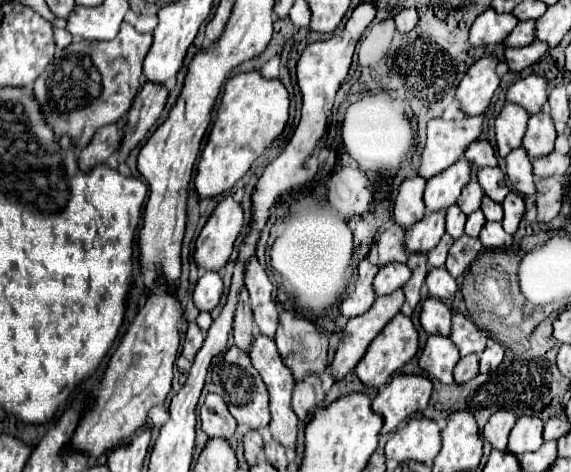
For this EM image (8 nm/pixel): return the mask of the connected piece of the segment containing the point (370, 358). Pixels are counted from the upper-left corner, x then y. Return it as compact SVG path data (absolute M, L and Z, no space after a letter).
M397 313L379 333L379 337L375 337L367 349L367 353L363 355L363 359L359 361L359 365L355 367L355 373L359 377L359 381L367 387L381 387L387 385L391 375L401 369L419 349L419 333L415 331L413 323L409 317L405 317L403 313Z

